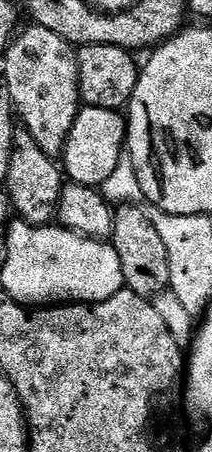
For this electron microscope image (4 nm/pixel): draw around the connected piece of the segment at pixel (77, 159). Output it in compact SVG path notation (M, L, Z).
M92 105L80 108L61 154L62 172L82 185L102 187L105 179L113 175L117 163L121 163L126 143L127 119L120 110Z

